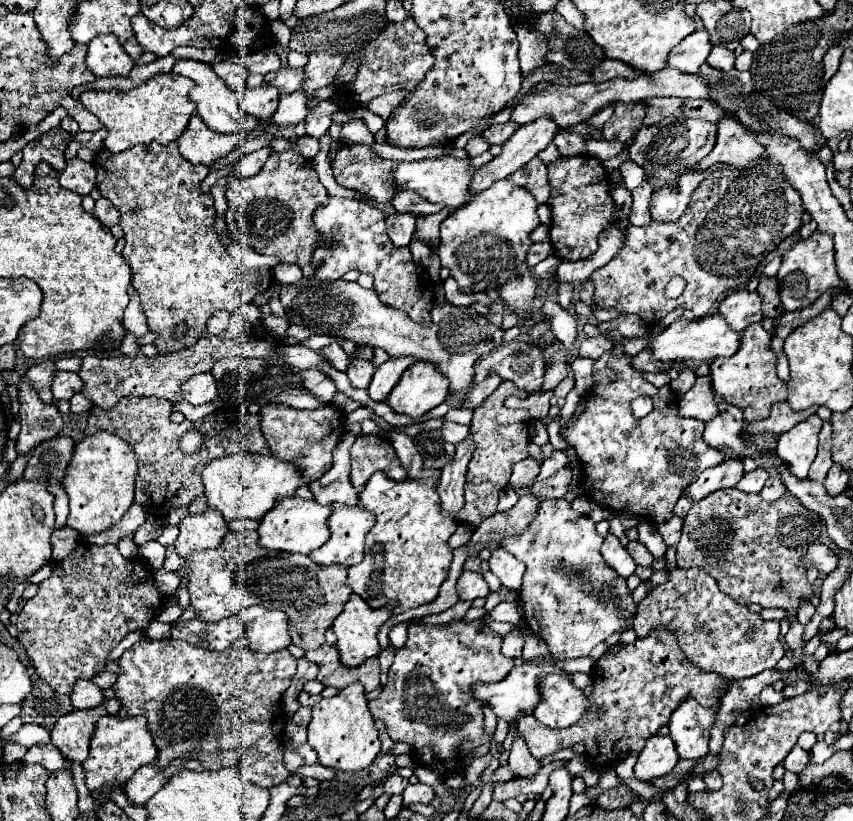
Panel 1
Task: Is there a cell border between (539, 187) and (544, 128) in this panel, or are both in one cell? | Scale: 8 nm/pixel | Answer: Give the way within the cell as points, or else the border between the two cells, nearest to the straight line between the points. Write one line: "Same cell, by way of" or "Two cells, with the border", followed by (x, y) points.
Two cells, with the border (508, 178), (537, 156)

